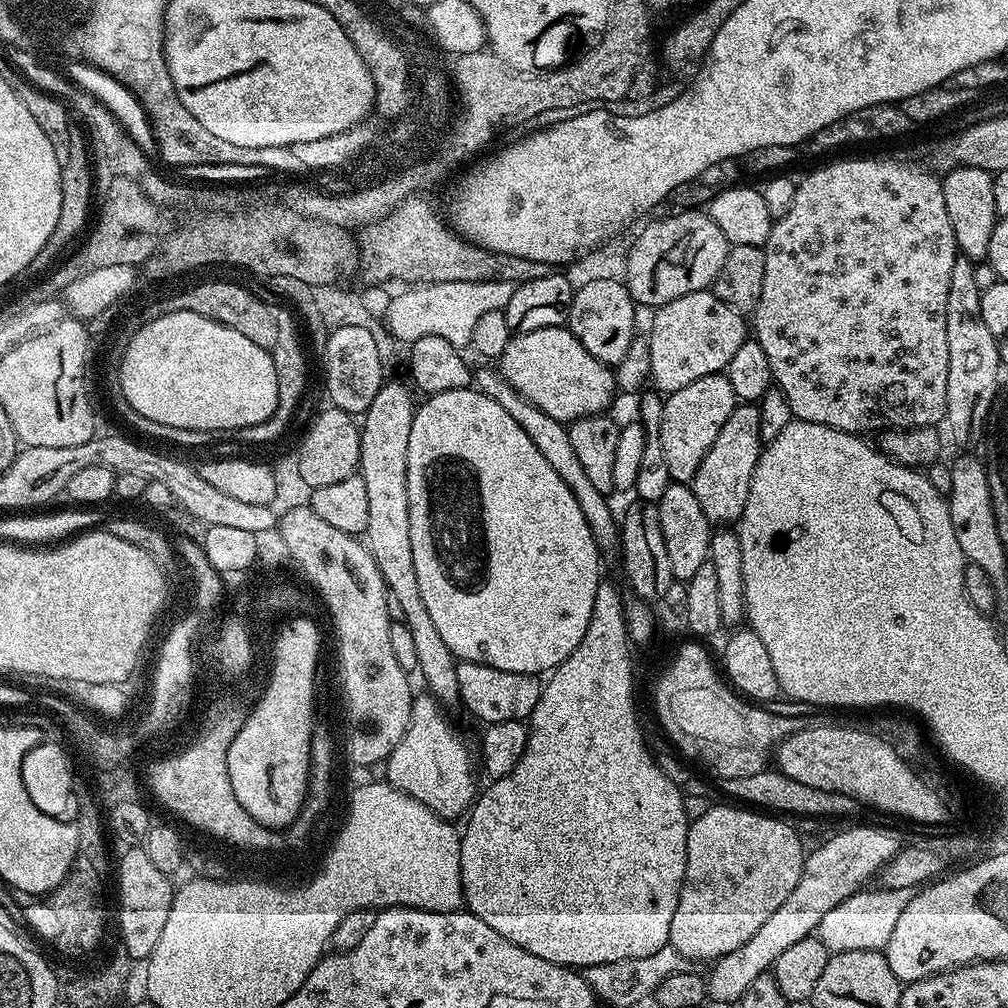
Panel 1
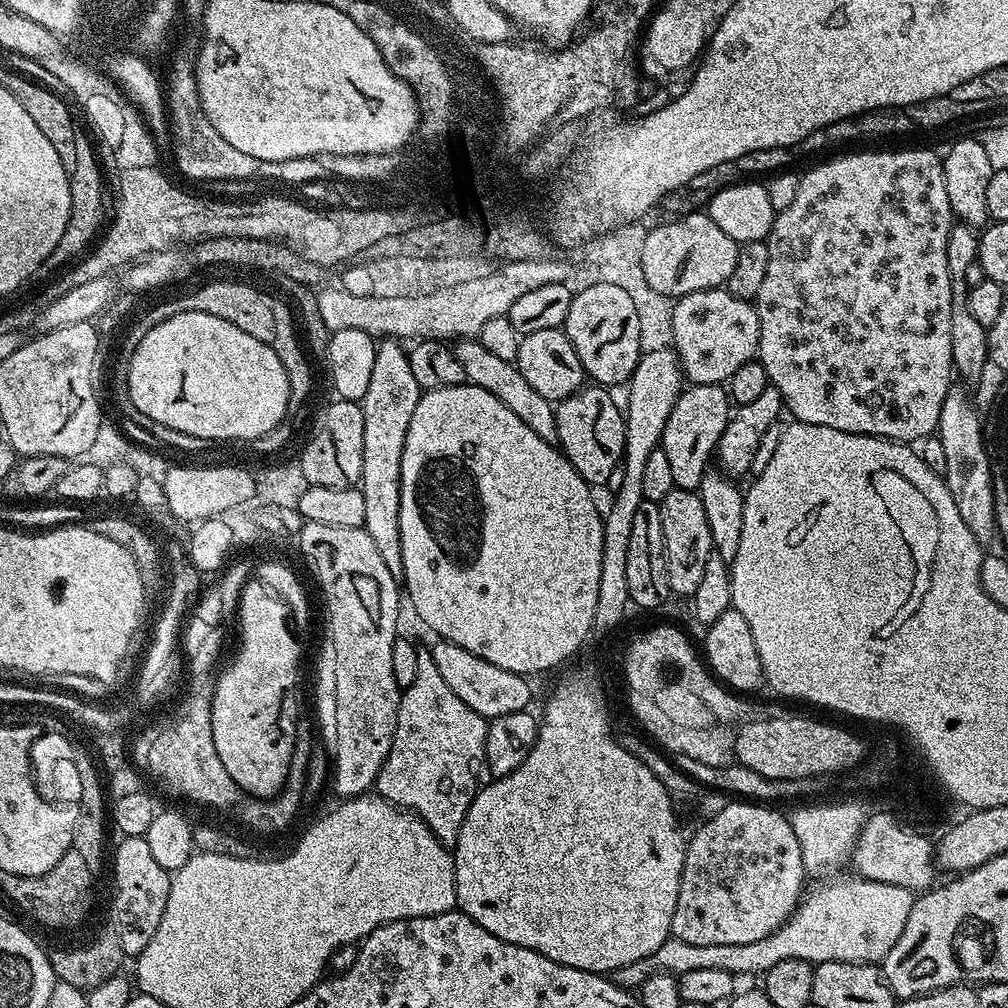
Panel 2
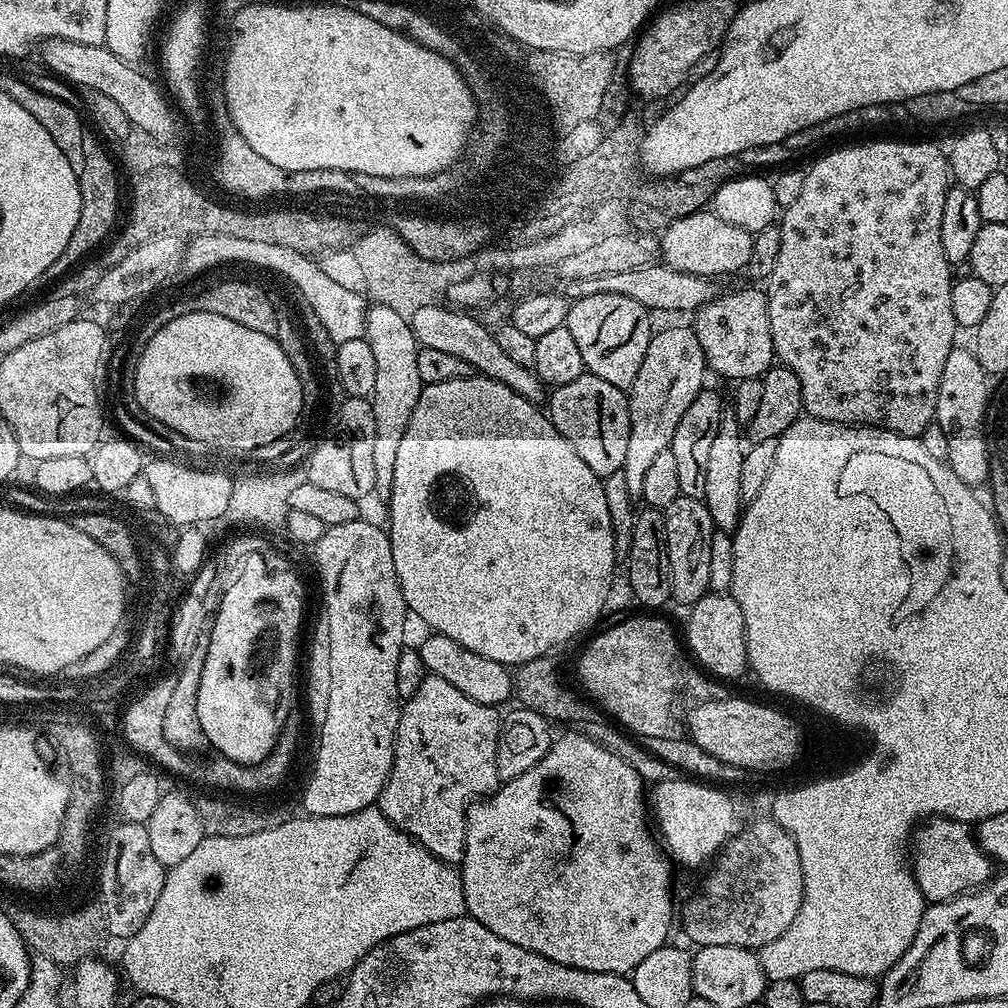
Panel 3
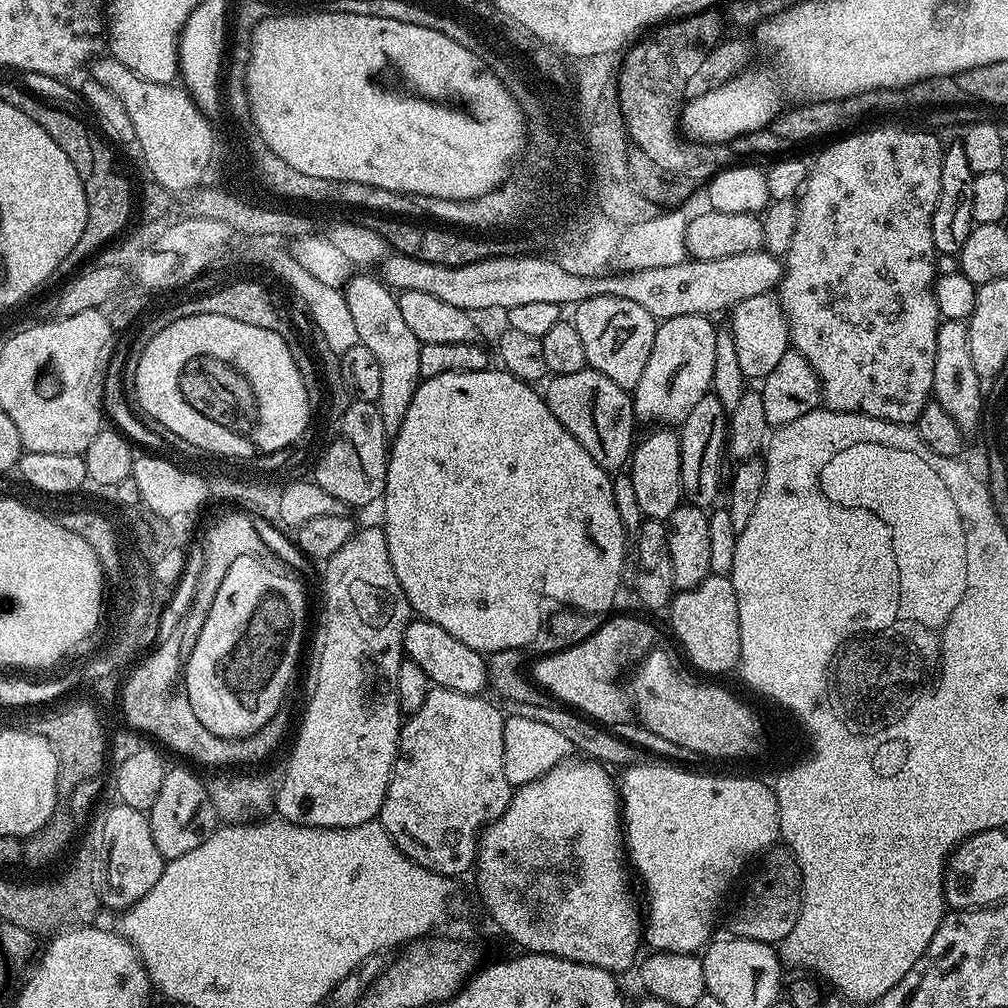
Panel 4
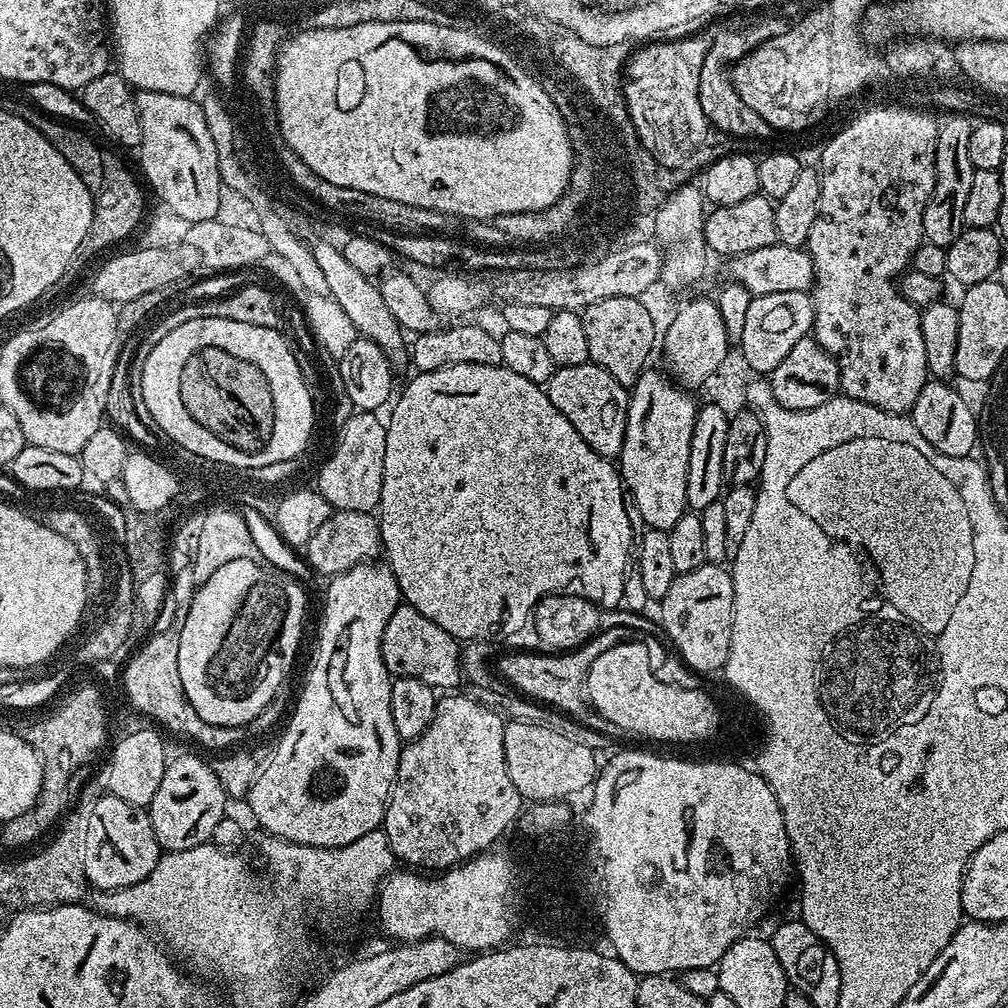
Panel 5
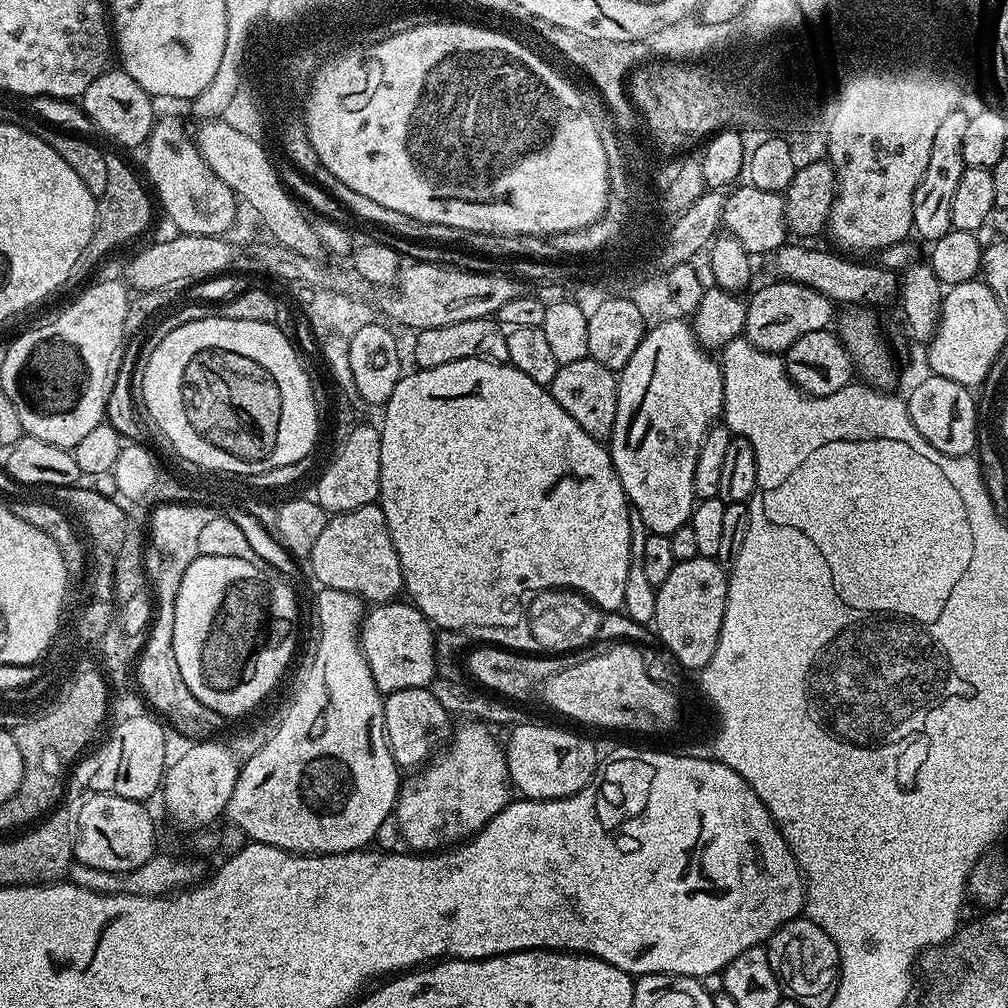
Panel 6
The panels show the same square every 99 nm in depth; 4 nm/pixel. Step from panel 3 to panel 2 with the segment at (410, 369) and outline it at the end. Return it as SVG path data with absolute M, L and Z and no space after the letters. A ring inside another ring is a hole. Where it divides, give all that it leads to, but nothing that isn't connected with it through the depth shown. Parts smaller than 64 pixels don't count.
M384 338L377 343L374 371L370 374L370 386L366 386L366 394L360 404L364 433L362 438L362 474L359 490L364 499L366 509L365 530L374 541L386 570L398 582L403 581L404 566L402 560L402 534L400 533L400 479L402 478L402 450L406 446L406 430L410 430L410 418L414 418L414 406L418 406L422 390L414 374L410 371L408 352L399 339Z

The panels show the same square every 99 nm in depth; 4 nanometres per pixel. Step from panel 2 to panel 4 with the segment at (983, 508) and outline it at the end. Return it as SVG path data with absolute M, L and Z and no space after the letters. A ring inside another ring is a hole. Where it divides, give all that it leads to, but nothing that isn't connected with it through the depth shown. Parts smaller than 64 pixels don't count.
M944 320L938 330L938 347L934 350L934 386L932 394L935 403L942 406L942 410L946 410L946 414L950 414L950 418L954 418L954 422L958 422L961 432L971 434L981 427L982 409L985 404L985 393L981 390L982 381L980 375L974 370L974 362L970 359L970 338L968 337L968 326L963 320Z

